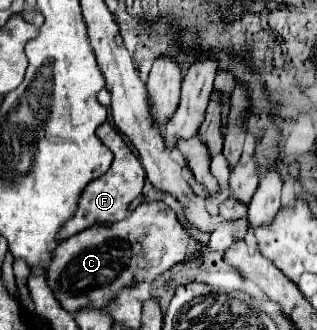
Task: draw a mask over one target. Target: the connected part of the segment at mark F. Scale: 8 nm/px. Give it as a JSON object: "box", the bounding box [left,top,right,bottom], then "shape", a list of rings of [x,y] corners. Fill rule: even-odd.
{"box":[58,122,146,240],"shape":[[[104,122],[98,130],[96,130],[98,138],[104,142],[104,144],[112,144],[114,148],[114,162],[110,166],[110,170],[102,176],[102,178],[96,178],[92,180],[84,192],[82,192],[82,198],[80,198],[80,204],[78,204],[78,212],[74,214],[72,220],[66,222],[66,226],[60,230],[60,236],[58,240],[64,240],[72,234],[78,234],[80,230],[92,226],[92,224],[110,224],[110,222],[118,222],[122,218],[128,216],[128,204],[140,196],[142,188],[144,188],[144,180],[146,180],[146,172],[140,164],[140,160],[134,156],[132,148],[124,142],[122,134],[108,122]]]}

